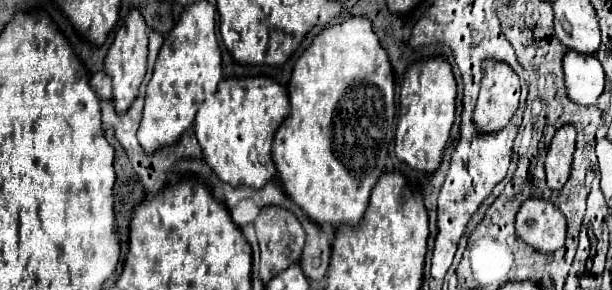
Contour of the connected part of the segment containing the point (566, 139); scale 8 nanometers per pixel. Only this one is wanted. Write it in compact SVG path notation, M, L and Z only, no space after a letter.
M571 124L559 128L559 132L553 136L549 144L549 154L545 162L545 172L547 172L547 186L559 190L571 172L571 162L573 162L573 152L575 152L575 128Z

